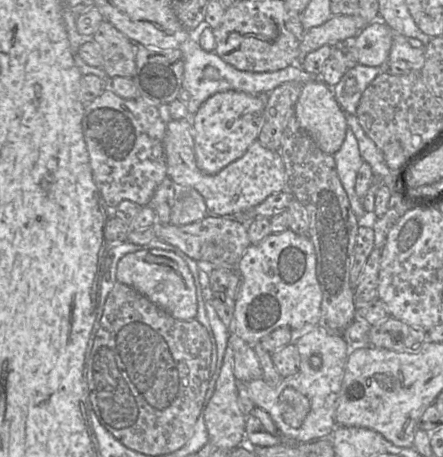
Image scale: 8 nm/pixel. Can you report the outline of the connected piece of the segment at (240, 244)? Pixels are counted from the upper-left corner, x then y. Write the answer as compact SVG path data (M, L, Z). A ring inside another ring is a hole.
M207 215L205 218L182 226L170 223L154 223L156 238L178 247L185 255L197 262L213 264L215 261L234 264L251 244L248 238L247 224L237 220L235 216Z

